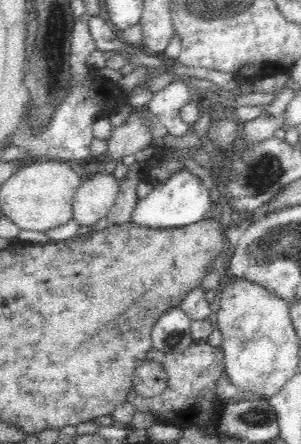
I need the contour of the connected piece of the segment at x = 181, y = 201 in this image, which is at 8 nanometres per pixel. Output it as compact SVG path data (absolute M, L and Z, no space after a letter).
M183 169L168 178L166 182L153 187L146 198L139 200L130 221L137 227L150 230L182 228L208 218L208 209L211 206L211 191L204 187L199 177Z

